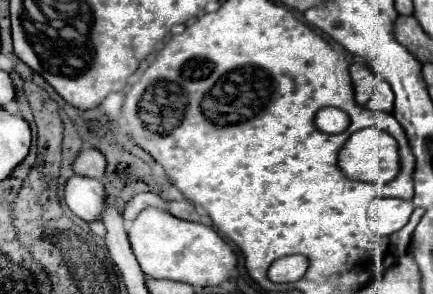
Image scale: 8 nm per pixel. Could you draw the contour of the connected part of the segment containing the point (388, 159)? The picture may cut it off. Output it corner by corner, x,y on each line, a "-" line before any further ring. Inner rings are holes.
376,127
360,129
342,147
342,151
340,151
340,169
350,179
386,185
388,181
392,181
398,175
398,169
400,169
400,165
398,165
398,143
382,129
376,129

